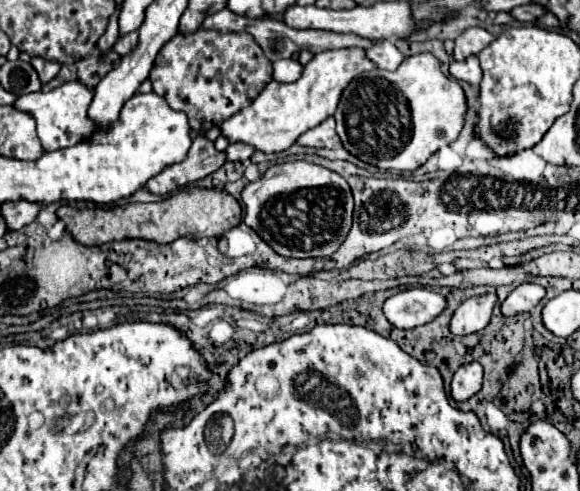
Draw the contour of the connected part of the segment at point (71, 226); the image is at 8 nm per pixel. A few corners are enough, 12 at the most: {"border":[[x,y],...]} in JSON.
{"border":[[184,187],[158,203],[56,215],[78,243],[172,243],[240,223],[226,191]]}

